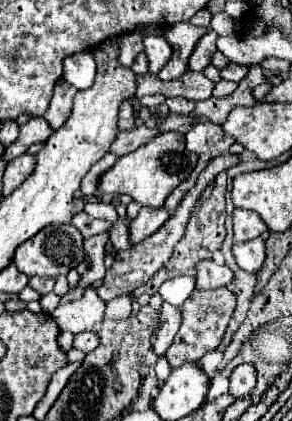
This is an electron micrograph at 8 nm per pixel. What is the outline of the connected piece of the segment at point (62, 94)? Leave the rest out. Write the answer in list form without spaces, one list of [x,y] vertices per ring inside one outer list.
[[[65,80],[57,82],[53,98],[51,98],[51,104],[49,104],[47,112],[45,112],[45,120],[49,122],[49,126],[53,130],[61,128],[65,124],[65,120],[69,118],[75,94],[77,94],[75,86],[69,86],[69,82],[65,82]]]

